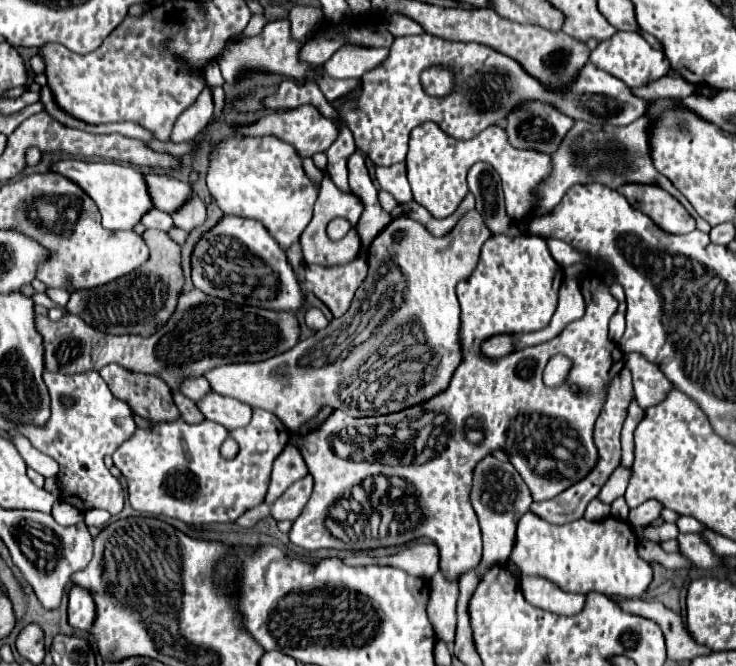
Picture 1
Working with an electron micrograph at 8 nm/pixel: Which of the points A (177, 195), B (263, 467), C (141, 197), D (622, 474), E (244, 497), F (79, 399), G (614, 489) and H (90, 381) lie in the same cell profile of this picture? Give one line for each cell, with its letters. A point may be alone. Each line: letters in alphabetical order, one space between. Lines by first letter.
A
B E
C
D G
F H

